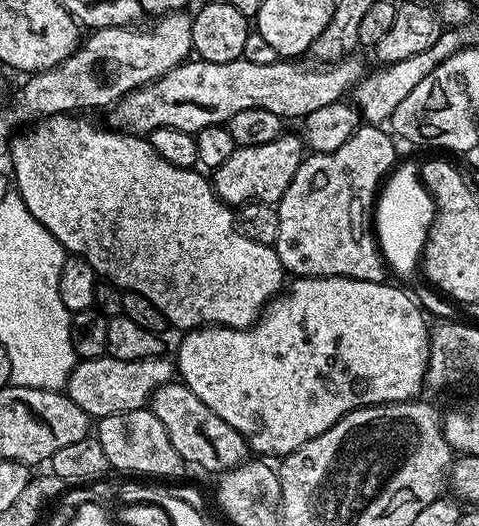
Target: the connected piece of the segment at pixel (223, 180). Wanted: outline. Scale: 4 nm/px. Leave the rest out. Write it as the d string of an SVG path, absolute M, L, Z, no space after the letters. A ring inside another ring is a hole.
M285 132L277 140L269 140L269 144L257 144L257 148L238 147L225 164L213 171L217 196L232 208L244 206L246 202L278 203L293 176L297 176L297 168L304 157L305 143L298 133Z

